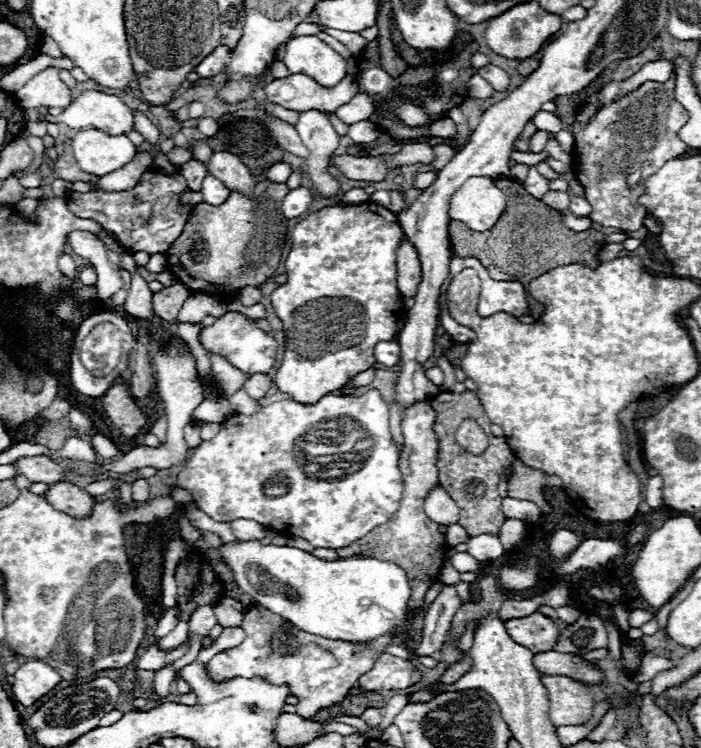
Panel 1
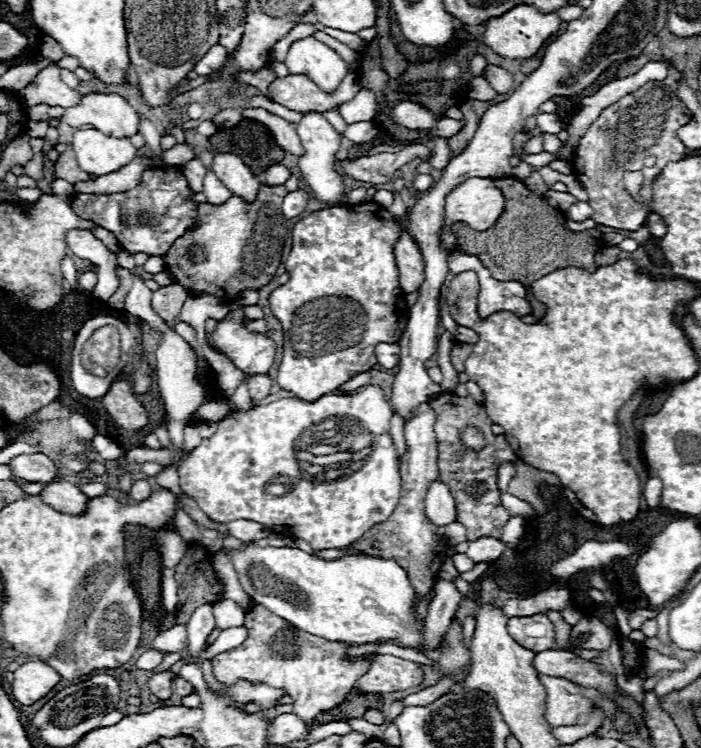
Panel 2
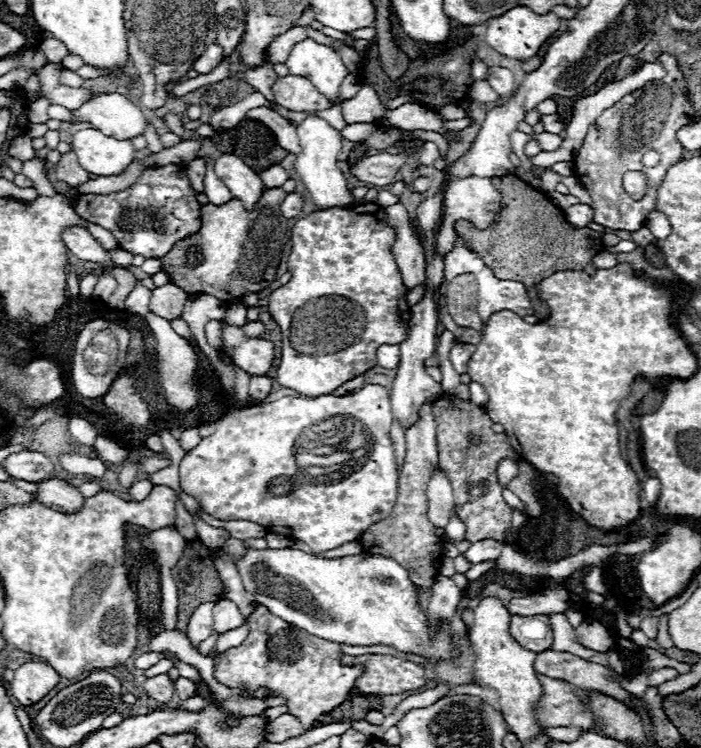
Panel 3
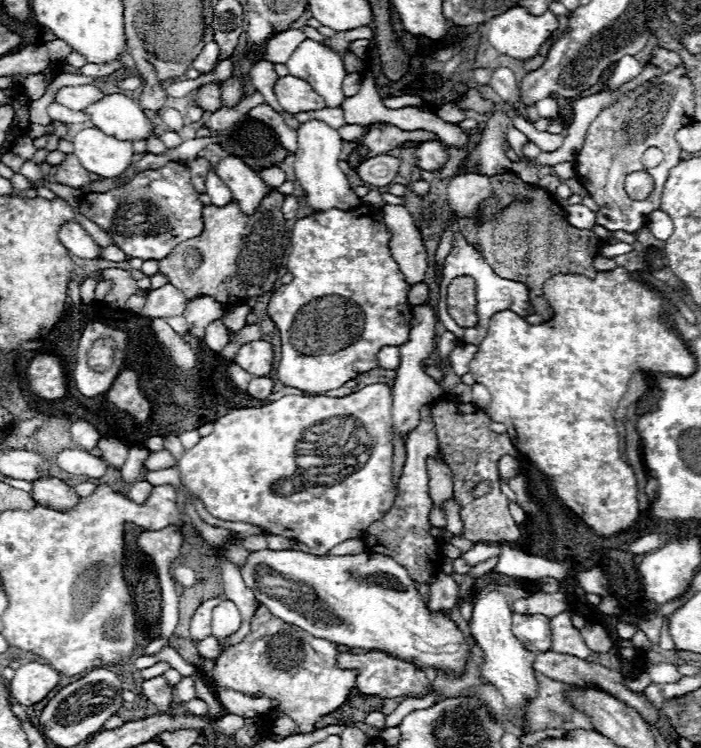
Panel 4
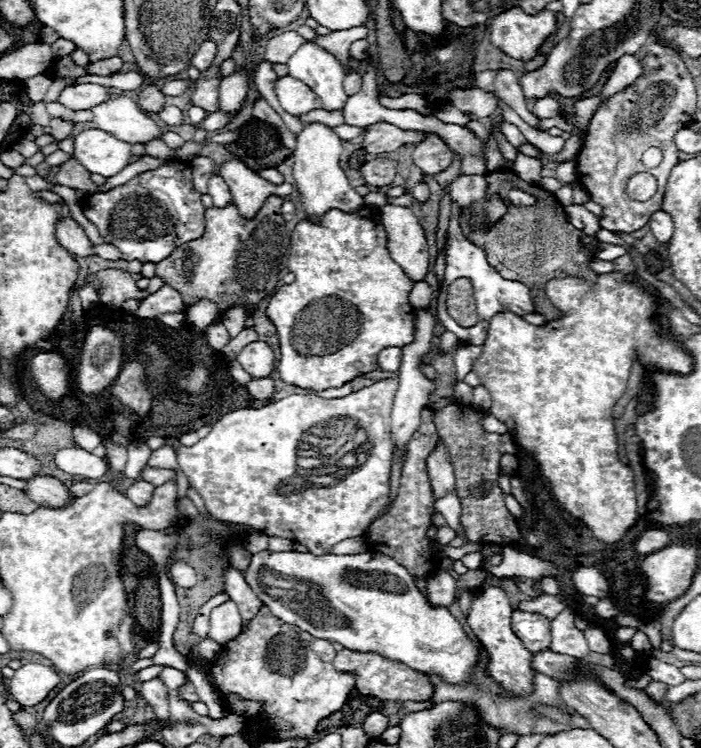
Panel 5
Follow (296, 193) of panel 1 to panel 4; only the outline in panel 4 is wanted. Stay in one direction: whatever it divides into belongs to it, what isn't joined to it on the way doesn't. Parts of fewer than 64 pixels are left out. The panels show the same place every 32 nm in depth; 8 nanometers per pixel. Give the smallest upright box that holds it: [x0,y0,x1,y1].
[282,194,300,220]

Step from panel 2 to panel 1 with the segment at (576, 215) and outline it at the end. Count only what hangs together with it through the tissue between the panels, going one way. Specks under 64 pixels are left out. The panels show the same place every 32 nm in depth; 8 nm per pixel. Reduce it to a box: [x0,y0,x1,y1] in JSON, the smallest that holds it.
[566,188,592,216]

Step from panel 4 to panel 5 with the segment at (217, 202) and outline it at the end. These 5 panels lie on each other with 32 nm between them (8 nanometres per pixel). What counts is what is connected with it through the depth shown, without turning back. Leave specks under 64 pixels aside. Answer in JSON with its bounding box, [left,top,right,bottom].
[208,174,232,208]

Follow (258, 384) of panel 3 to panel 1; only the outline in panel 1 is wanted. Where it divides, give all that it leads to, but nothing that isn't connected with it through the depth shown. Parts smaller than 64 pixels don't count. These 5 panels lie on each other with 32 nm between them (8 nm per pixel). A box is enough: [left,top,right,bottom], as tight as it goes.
[244,374,272,400]

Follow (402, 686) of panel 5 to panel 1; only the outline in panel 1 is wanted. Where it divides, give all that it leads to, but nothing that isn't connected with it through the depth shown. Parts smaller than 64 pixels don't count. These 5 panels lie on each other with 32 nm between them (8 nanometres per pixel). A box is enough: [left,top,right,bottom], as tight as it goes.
[358,654,420,690]

